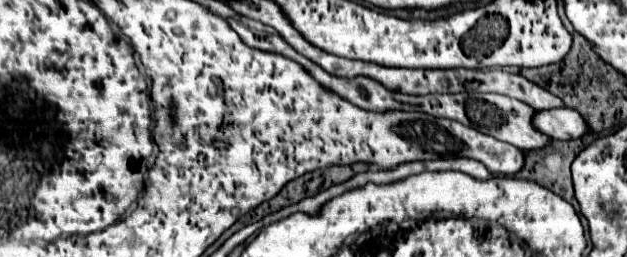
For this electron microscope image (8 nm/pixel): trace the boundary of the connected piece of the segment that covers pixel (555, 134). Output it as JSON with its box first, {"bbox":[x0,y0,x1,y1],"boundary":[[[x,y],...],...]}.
{"bbox":[533,108,589,140],"boundary":[[[551,108],[533,114],[533,128],[553,140],[573,140],[589,132],[585,120],[577,110],[571,108]]]}

